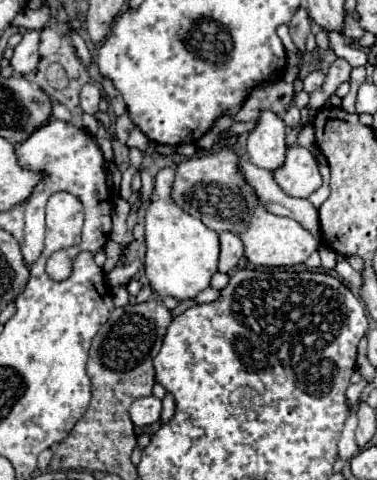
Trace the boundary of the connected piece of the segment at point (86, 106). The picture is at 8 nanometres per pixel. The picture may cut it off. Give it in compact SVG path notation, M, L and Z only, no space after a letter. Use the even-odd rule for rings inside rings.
M86 83L80 91L80 105L84 109L84 113L88 115L96 115L98 113L98 103L102 99L102 91L94 85L94 83Z

